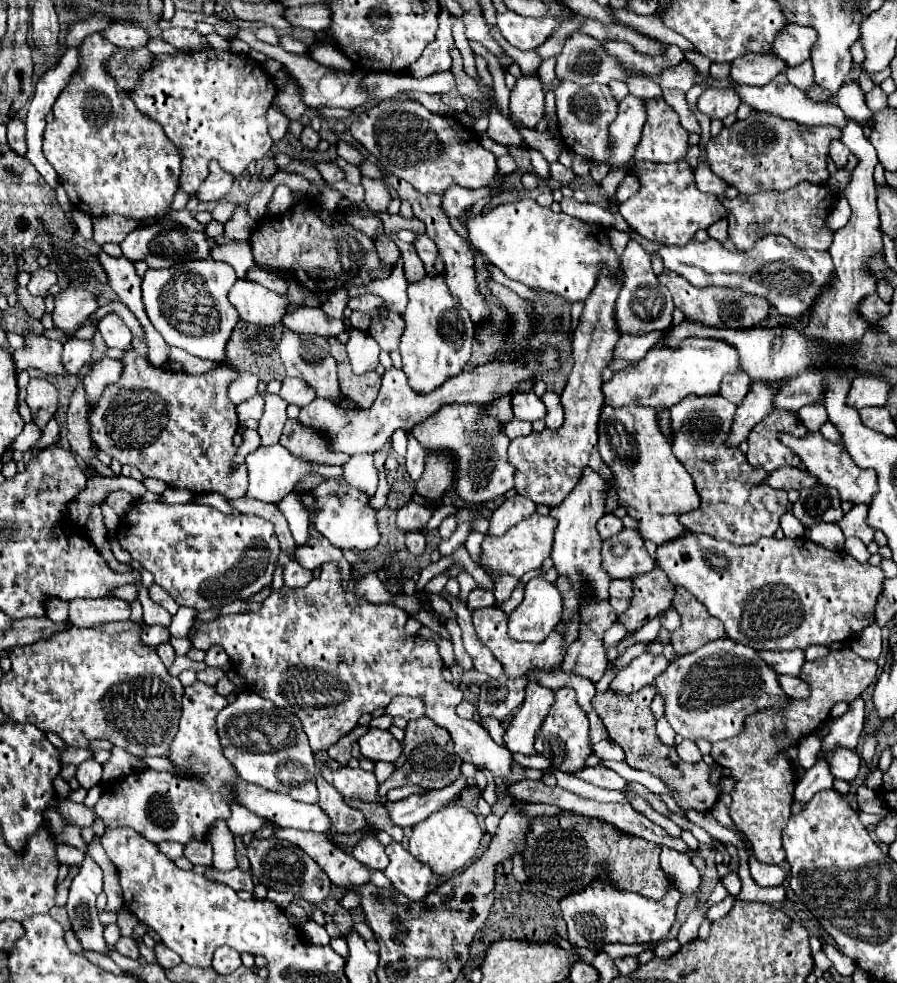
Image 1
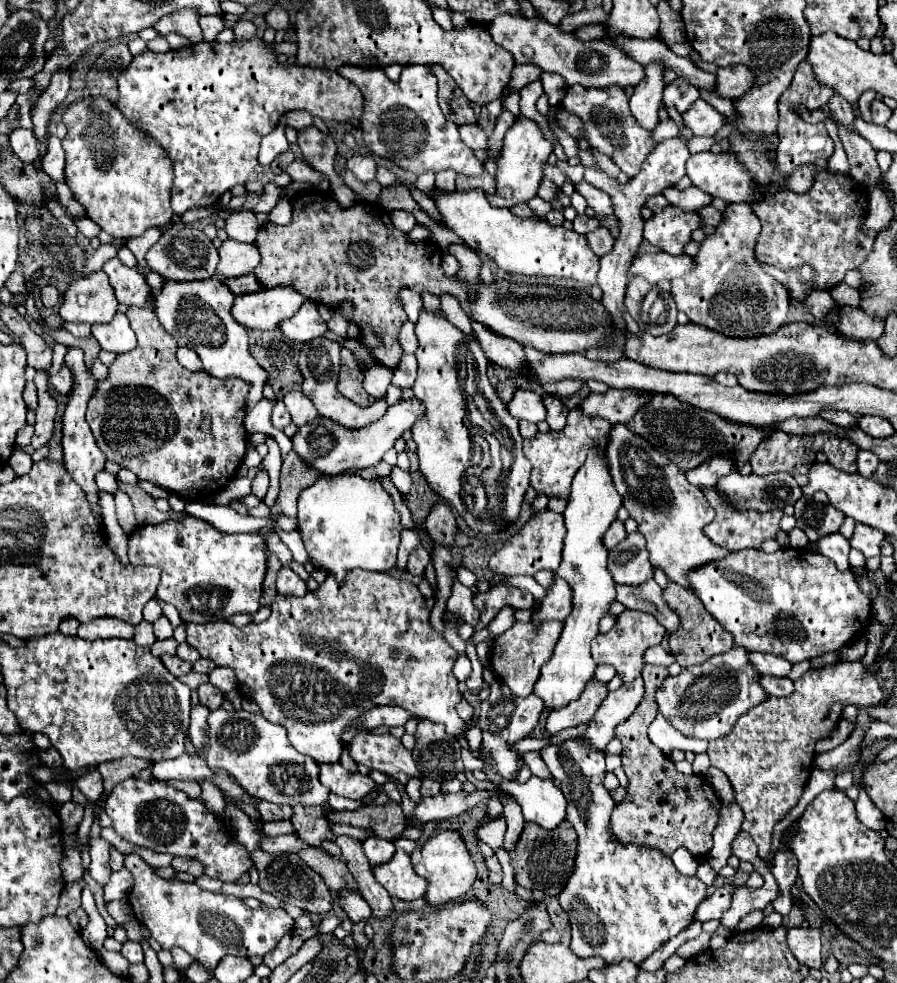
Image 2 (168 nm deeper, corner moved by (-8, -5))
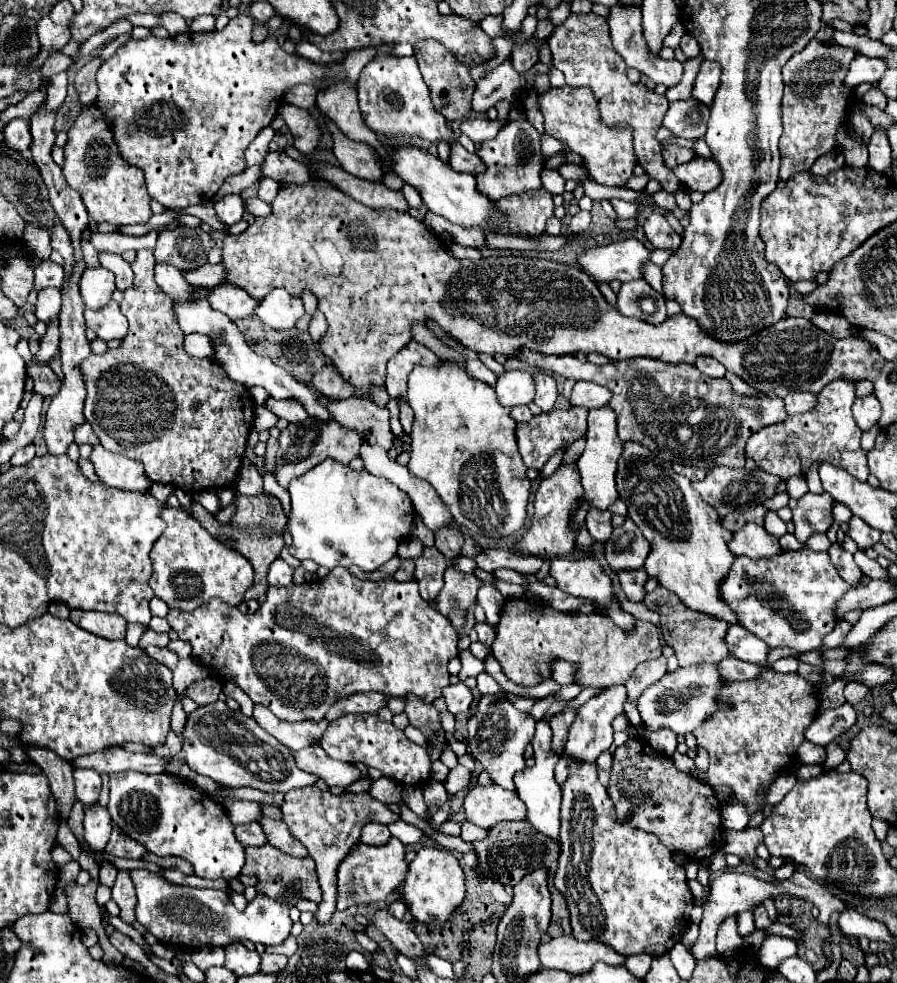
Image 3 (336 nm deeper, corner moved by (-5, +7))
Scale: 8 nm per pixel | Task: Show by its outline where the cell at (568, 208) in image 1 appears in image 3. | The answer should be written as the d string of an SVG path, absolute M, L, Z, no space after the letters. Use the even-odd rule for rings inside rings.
M577 212L573 218L571 218L571 230L573 230L573 234L583 234L585 230L587 230L587 226L589 226L589 222L591 222L591 214L589 212Z

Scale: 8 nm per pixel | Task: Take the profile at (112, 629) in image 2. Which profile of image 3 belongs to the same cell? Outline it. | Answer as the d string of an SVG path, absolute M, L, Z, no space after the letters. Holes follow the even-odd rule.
M71 610L71 620L81 626L83 630L97 634L107 640L125 638L127 622L121 620L117 614L103 614L103 612L87 612L87 610Z

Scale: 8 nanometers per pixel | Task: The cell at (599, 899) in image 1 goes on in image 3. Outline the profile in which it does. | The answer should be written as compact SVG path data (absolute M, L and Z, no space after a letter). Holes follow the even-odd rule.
M573 764L573 776L563 788L561 806L561 854L555 874L555 888L565 896L571 910L573 936L589 942L597 940L609 944L623 956L651 954L661 956L681 942L685 928L689 926L689 914L693 910L693 894L687 886L683 866L675 864L669 848L649 832L621 824L615 818L613 802L607 796L605 786L597 780L595 764Z

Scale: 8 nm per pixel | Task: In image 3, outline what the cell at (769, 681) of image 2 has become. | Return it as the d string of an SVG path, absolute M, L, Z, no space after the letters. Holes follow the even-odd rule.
M727 656L725 660L721 660L721 664L717 664L721 680L723 682L735 682L735 680L753 680L753 676L759 676L763 668L759 668L757 664L749 664L743 660L733 660L733 656Z

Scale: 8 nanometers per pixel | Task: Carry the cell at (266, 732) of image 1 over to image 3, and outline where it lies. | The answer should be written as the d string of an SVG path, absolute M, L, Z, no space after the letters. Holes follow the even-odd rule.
M215 702L199 706L187 716L183 738L183 760L185 764L201 774L211 778L223 788L257 788L263 792L289 792L293 788L313 786L317 776L297 770L293 764L291 750L283 746L277 738L265 732L253 718L247 718L243 712L233 712L225 702Z

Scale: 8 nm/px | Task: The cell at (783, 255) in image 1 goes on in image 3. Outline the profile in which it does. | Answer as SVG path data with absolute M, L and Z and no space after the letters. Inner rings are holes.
M627 238L585 250L577 258L577 264L595 284L609 284L611 280L627 282L641 278L641 264L647 260L649 250L645 244L637 238Z

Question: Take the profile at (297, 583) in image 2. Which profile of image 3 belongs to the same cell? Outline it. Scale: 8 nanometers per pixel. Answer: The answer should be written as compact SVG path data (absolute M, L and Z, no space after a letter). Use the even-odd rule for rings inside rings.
M277 558L267 574L267 582L269 586L289 586L293 580L293 568L289 564L285 564L285 560Z

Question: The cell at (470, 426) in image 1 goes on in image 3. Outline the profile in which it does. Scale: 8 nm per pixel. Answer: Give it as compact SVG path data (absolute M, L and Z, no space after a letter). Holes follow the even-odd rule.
M443 360L441 368L413 368L409 374L407 400L415 412L411 430L411 460L407 464L409 472L415 478L429 482L447 504L455 522L473 536L507 538L523 528L531 482L517 448L517 424L509 416L509 408L497 402L493 388L471 380L463 366Z

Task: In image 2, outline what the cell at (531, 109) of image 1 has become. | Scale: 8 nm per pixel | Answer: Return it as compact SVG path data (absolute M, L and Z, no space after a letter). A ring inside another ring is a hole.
M524 114L516 116L516 122L510 126L510 130L504 136L502 144L502 158L498 160L498 172L496 172L496 192L492 196L486 196L492 206L500 208L512 208L514 204L528 202L536 196L542 174L542 164L548 160L552 152L552 144L544 138L542 130L536 122L528 120Z

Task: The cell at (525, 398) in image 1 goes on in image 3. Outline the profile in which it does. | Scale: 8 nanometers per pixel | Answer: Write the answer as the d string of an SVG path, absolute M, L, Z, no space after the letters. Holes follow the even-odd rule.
M509 370L499 376L495 392L501 406L513 408L517 404L529 404L535 396L533 376L525 370Z

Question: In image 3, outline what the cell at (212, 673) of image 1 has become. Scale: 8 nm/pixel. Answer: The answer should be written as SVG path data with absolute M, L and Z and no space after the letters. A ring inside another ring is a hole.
M207 678L207 680L201 680L197 684L191 684L187 690L185 690L185 696L189 696L193 702L197 702L199 706L205 706L205 704L213 704L217 702L219 694L223 690L223 684L219 680L213 680L213 678Z

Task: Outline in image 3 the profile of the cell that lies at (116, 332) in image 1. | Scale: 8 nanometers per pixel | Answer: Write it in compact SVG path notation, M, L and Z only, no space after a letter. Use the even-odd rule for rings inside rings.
M111 300L101 310L85 310L87 328L91 328L97 338L109 342L109 340L123 340L127 334L127 320L119 312L119 304Z

